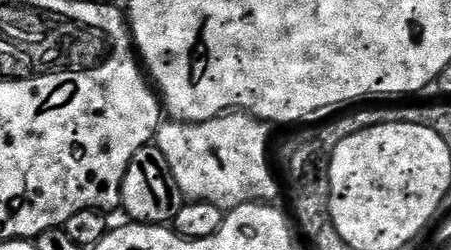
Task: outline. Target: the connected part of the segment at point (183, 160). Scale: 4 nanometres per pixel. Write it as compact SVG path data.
M229 111L227 113L222 113L220 114L220 116L215 117L214 119L210 119L209 121L173 121L171 119L168 119L165 120L163 124L161 124L160 130L156 132L156 139L154 144L157 145L158 148L160 148L160 150L162 151L162 155L166 155L166 163L170 163L170 171L174 171L174 180L177 181L178 187L181 189L181 191L183 191L185 198L187 198L187 200L201 201L202 203L214 203L214 207L218 207L219 209L227 211L230 209L237 209L237 207L240 205L251 205L253 203L272 203L277 200L275 197L278 196L279 193L281 196L282 193L281 182L278 180L277 174L274 172L274 169L273 169L274 174L272 174L272 169L270 166L268 166L268 129L269 126L265 124L265 122L259 121L256 117L251 116L243 111Z

